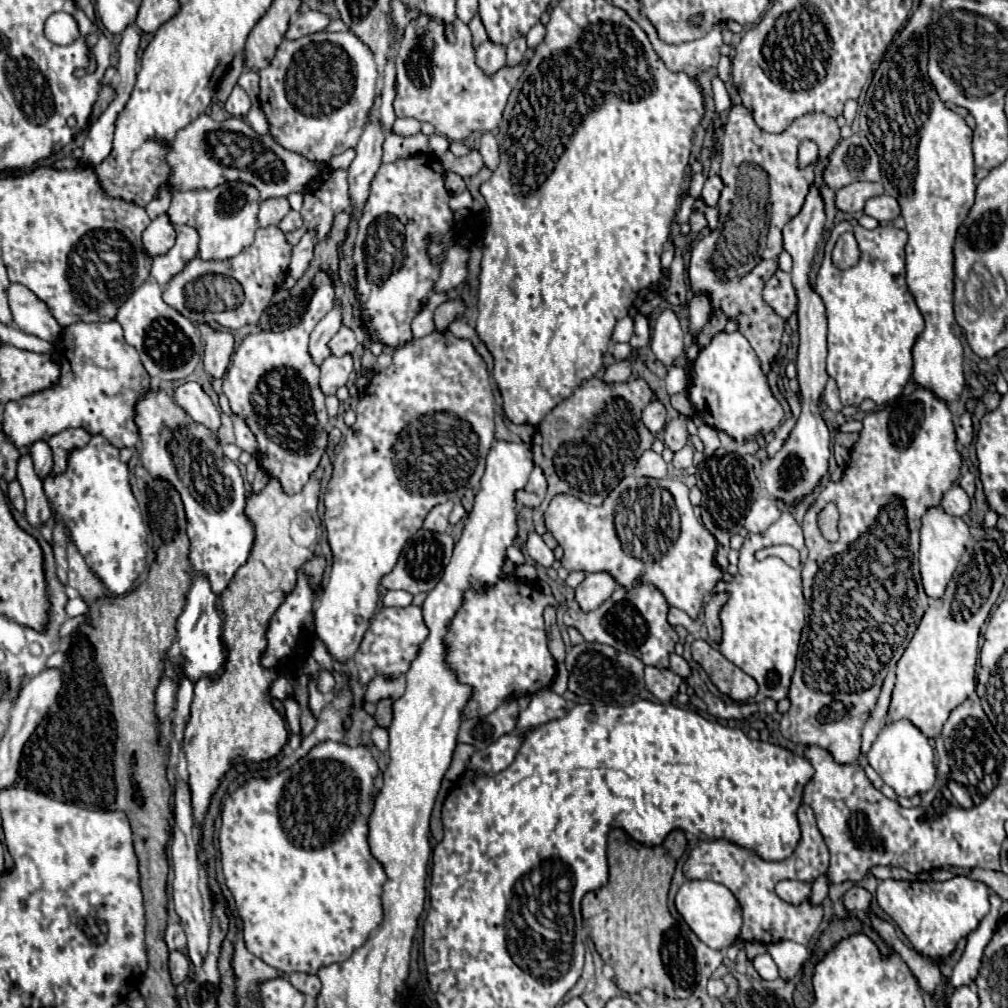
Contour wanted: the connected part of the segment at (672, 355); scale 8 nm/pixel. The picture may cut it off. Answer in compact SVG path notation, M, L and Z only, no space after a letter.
M665 309L657 317L657 323L655 323L653 335L651 335L651 349L653 349L655 357L665 367L673 365L675 359L679 359L685 349L683 339L685 339L685 333L681 329L677 315L671 309Z

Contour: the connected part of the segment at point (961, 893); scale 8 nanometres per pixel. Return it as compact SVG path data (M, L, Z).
M957 875L949 881L881 881L877 887L879 907L897 923L903 935L909 939L911 947L939 963L949 957L959 939L967 937L977 929L979 921L989 913L989 889L983 883L971 881L965 875Z

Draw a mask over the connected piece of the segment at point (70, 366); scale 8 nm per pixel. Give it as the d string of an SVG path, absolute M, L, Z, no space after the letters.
M117 321L73 323L71 327L67 327L67 337L65 337L65 329L61 331L61 339L53 351L53 361L61 367L61 377L53 387L5 403L5 419L3 419L5 435L9 435L13 443L17 443L17 447L29 447L39 439L49 441L53 435L65 429L81 427L89 435L105 437L117 449L125 449L125 447L133 449L135 443L139 441L139 427L135 423L135 415L137 415L135 405L151 389L151 377L145 371L137 351L125 343L121 325Z

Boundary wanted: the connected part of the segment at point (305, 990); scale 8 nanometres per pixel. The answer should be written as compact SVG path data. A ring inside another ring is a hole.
M289 973L289 983L299 989L303 995L309 995L313 999L317 999L317 993L321 991L321 981L317 975L309 975L309 973Z

